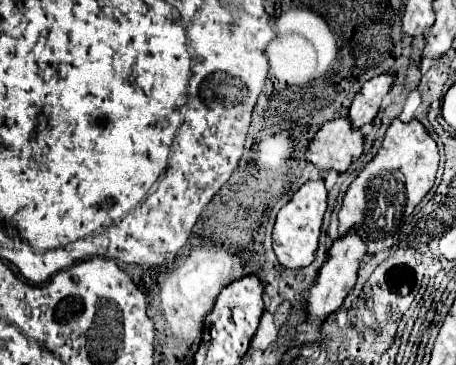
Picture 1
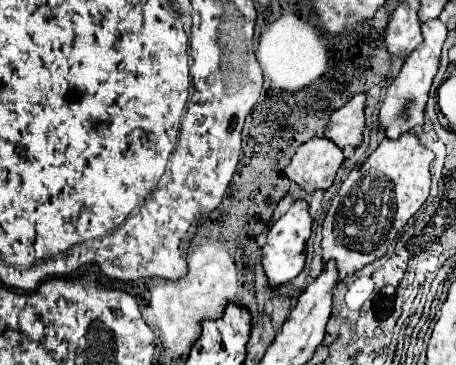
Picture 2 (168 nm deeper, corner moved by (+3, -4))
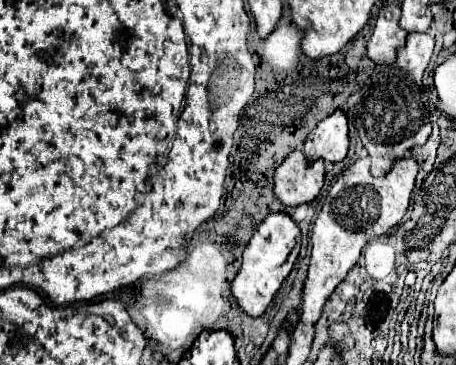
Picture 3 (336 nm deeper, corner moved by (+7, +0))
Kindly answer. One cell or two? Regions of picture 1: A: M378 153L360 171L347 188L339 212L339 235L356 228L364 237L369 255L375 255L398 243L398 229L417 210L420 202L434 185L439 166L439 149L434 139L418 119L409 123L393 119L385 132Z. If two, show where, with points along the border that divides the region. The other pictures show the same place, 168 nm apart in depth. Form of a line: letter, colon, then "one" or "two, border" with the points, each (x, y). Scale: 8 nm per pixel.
A: one

